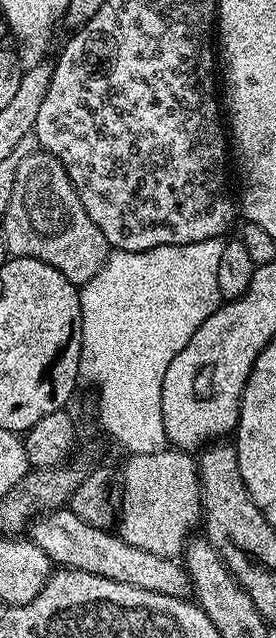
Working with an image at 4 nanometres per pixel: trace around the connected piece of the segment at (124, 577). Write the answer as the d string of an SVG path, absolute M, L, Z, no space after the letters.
M69 509L47 511L38 516L30 524L29 538L37 545L37 549L41 549L41 553L51 558L52 564L63 569L93 573L97 577L109 577L118 583L133 585L137 589L149 589L153 593L183 597L191 591L191 579L182 562L157 557L157 553L145 553L145 549L129 545L124 539L119 538L118 534L81 521L81 517L77 517L77 513Z

